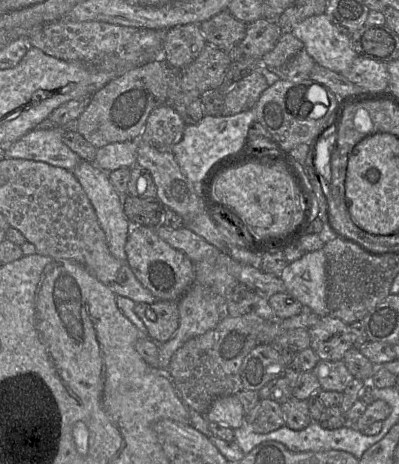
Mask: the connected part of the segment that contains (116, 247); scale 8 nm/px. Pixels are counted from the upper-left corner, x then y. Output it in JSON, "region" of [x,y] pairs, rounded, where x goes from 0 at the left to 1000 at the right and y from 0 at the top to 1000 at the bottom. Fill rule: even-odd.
{"region":[[[206,345],[180,366],[180,373],[206,401],[241,457],[246,478],[263,502],[278,547],[298,560],[318,560],[313,530],[331,483],[308,455],[308,425],[291,412],[273,386],[276,371],[263,371],[233,351]]]}

